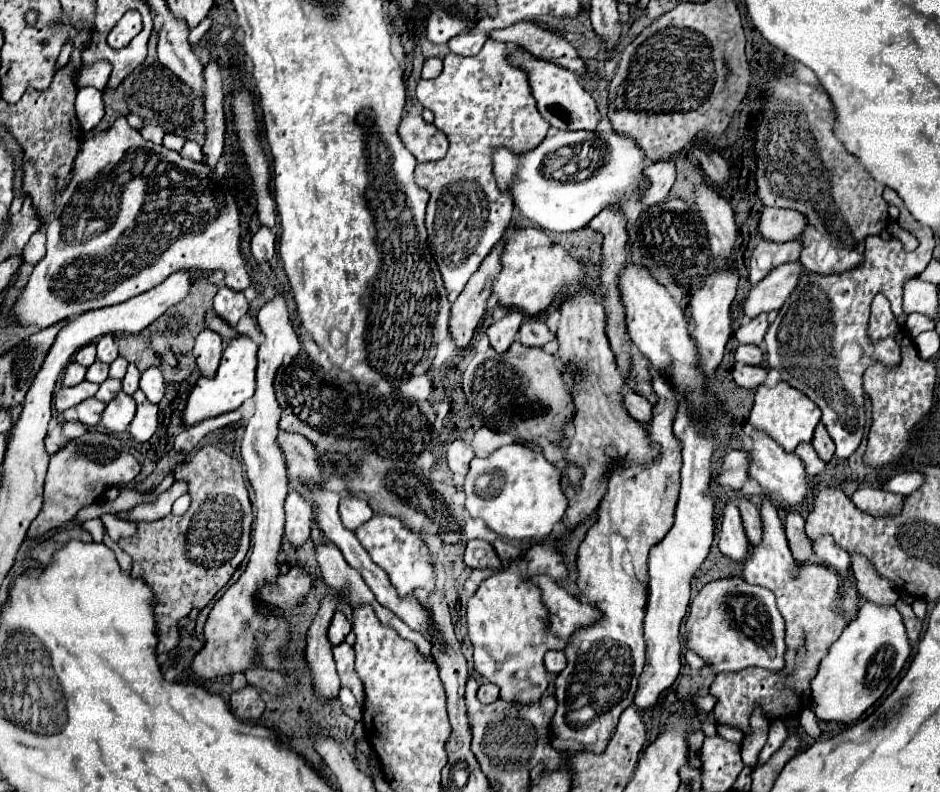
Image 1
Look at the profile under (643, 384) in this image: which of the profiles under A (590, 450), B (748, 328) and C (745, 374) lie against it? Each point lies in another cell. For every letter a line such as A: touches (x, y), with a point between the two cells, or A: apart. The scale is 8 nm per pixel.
A: touches (624, 382)
B: apart
C: apart

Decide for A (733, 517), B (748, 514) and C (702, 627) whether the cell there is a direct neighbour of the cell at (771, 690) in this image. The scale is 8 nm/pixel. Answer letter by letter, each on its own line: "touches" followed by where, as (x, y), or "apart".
A: touches (748, 554)
B: touches (761, 525)
C: touches (784, 633)

